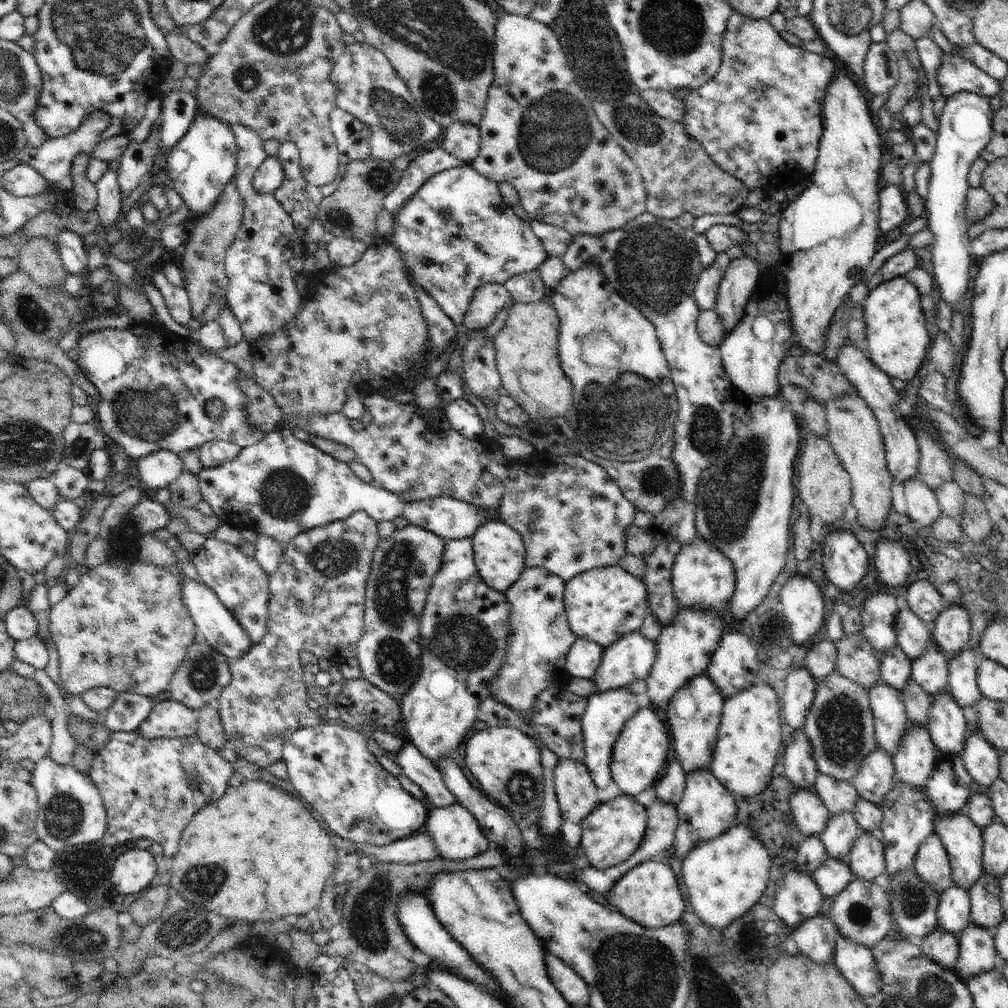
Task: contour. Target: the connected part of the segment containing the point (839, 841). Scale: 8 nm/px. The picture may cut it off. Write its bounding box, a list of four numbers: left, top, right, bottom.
[820,812,860,860]

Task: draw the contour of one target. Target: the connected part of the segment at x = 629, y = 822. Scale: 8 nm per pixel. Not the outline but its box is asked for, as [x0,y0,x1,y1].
[578,795,647,870]

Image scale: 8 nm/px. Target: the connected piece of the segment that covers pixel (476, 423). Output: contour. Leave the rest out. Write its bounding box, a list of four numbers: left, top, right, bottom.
[445,399,483,439]

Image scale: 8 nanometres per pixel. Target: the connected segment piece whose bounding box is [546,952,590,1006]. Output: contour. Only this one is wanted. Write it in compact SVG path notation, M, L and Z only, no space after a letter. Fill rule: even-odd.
M548 952L546 953L546 966L552 982L570 1004L580 1004L580 1006L588 1004L590 1000L588 985L576 974L576 971Z

